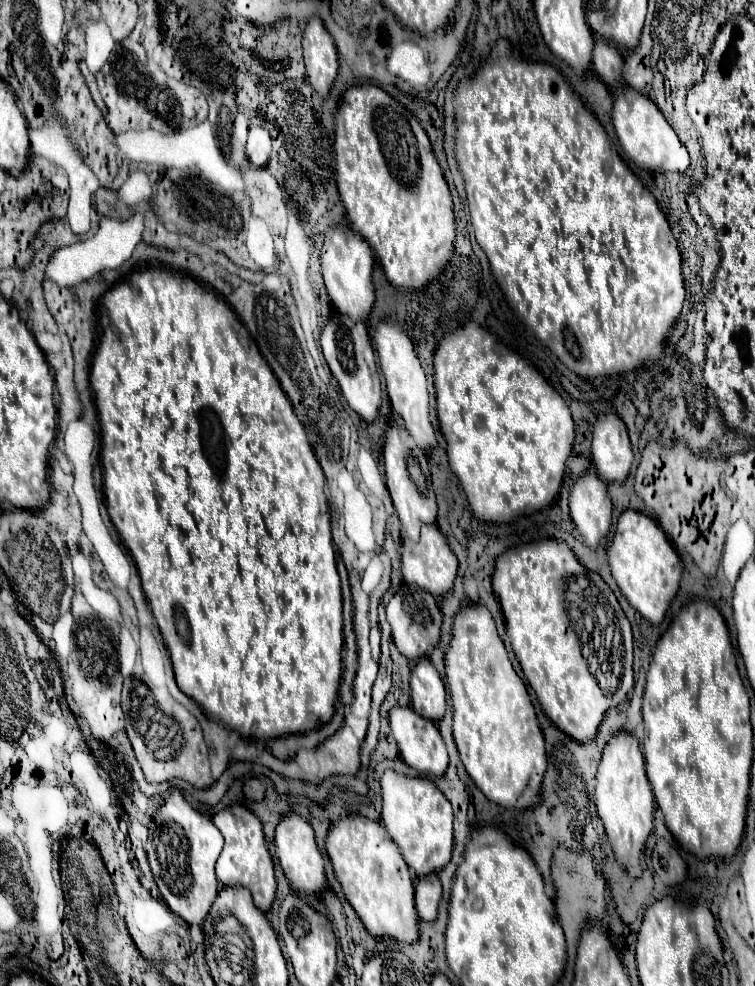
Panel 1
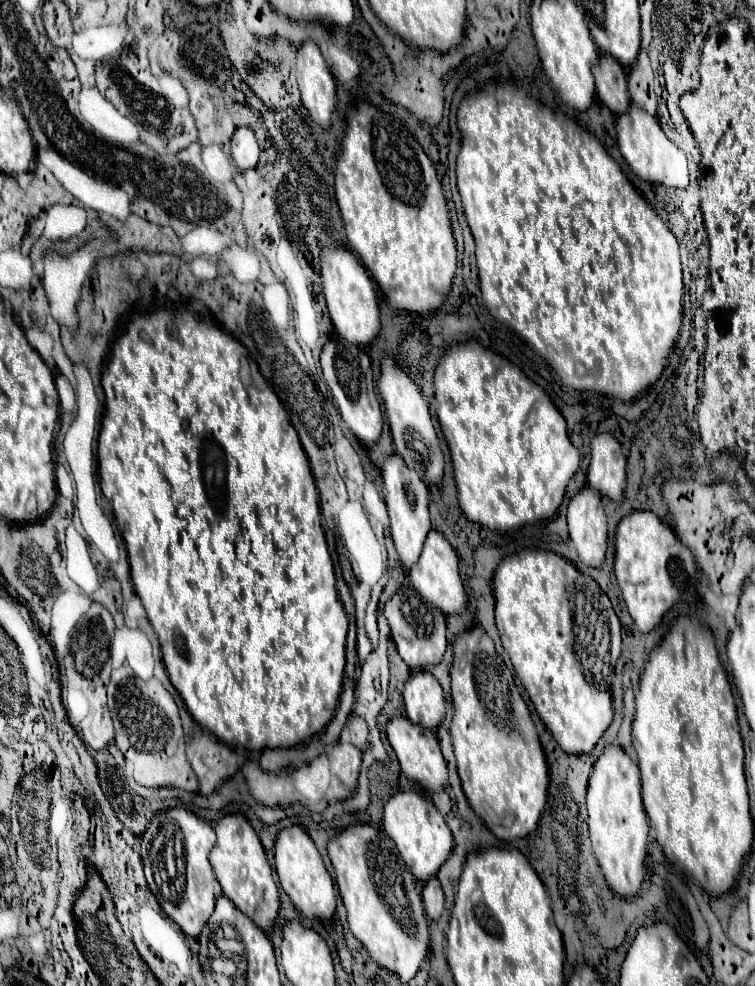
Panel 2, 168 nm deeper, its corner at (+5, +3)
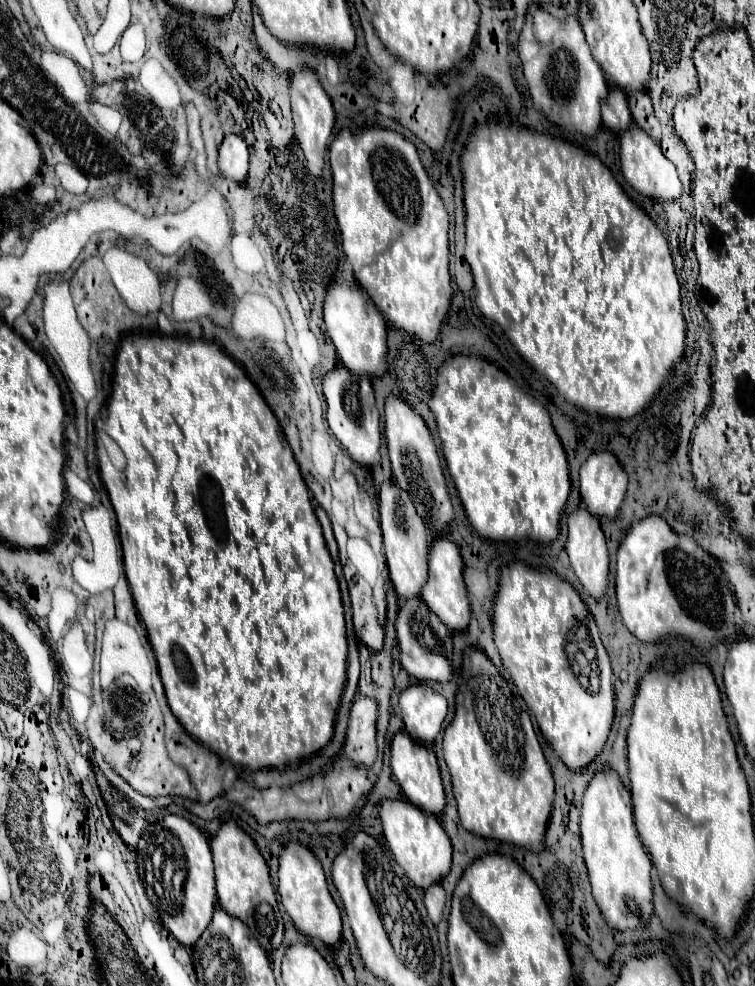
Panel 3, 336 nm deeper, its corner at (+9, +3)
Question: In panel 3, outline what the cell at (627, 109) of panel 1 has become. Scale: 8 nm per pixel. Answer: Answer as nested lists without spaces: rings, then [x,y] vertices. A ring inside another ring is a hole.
[[[631,123],[629,129],[619,133],[621,141],[621,173],[625,181],[639,193],[653,197],[653,199],[677,199],[681,195],[681,181],[677,177],[675,165],[663,155],[661,145],[653,141],[643,129],[639,129],[635,123]]]

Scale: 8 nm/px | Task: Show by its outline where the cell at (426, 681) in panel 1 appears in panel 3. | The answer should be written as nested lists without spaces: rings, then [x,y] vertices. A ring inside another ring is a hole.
[[[413,683],[403,689],[399,693],[399,709],[403,713],[405,731],[421,743],[431,743],[447,717],[445,697],[425,683]]]

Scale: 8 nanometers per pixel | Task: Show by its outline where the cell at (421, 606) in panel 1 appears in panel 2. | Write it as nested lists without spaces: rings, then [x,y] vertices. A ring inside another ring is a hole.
[[[399,589],[389,603],[385,605],[385,617],[391,627],[391,637],[397,645],[397,651],[401,659],[411,667],[411,669],[425,669],[427,665],[437,665],[441,663],[445,655],[445,615],[435,609],[425,597],[421,597],[415,589]]]

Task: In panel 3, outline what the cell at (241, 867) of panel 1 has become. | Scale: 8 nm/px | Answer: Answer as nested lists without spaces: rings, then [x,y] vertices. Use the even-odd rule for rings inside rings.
[[[227,821],[211,839],[211,853],[215,861],[219,905],[233,917],[239,917],[251,929],[263,949],[271,951],[279,947],[283,939],[283,919],[279,917],[279,905],[271,885],[269,867],[255,841],[243,829],[239,829],[235,821]]]

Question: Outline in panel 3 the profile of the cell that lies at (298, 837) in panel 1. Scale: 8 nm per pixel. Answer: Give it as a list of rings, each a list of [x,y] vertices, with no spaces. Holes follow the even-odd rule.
[[[299,841],[289,843],[287,847],[283,847],[283,851],[279,855],[277,877],[279,877],[281,903],[283,903],[285,911],[289,913],[289,917],[293,919],[295,927],[311,939],[321,939],[327,945],[335,945],[337,939],[341,937],[339,909],[335,905],[335,901],[331,899],[331,893],[325,885],[325,873],[321,869],[321,863],[317,861],[317,857]]]

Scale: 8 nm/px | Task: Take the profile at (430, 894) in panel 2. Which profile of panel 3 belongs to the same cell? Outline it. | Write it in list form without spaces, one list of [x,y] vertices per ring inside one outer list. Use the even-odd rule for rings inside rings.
[[[439,883],[431,885],[427,891],[425,891],[425,907],[427,907],[427,913],[429,913],[429,919],[437,925],[441,921],[441,915],[443,915],[443,909],[445,909],[445,891]]]

